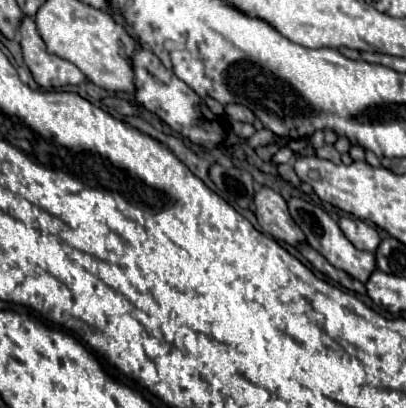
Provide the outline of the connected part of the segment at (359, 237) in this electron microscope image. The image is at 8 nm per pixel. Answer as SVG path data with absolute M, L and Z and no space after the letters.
M343 216L339 220L339 226L343 230L343 234L349 238L349 242L359 248L359 250L367 250L367 252L375 252L381 238L377 234L377 230L373 226L369 226L367 222L359 220L359 218L349 218Z

